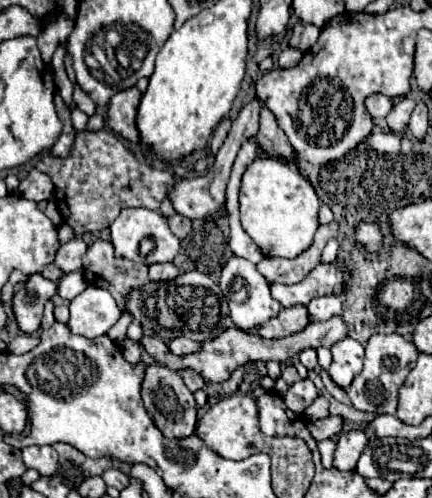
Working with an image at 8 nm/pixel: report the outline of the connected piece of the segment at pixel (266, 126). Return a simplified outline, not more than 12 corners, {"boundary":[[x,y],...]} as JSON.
{"boundary":[[261,106],[259,144],[281,160],[295,156],[275,116]]}

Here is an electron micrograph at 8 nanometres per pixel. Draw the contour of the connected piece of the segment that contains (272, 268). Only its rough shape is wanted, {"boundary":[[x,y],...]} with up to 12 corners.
{"boundary":[[337,222],[319,226],[309,250],[293,260],[263,258],[257,270],[269,284],[299,284],[321,264]]}

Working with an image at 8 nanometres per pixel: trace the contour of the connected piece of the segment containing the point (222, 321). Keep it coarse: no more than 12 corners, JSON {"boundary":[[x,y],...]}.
{"boundary":[[203,272],[125,298],[145,334],[215,340],[237,328]]}

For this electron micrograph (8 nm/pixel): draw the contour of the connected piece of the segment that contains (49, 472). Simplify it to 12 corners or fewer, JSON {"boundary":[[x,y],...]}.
{"boundary":[[27,446],[23,462],[41,476],[57,472],[51,446]]}

